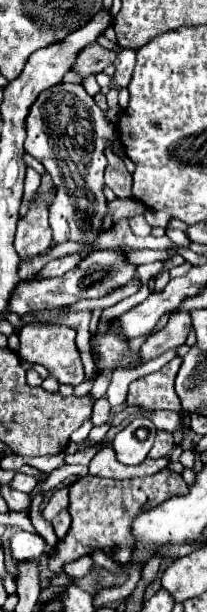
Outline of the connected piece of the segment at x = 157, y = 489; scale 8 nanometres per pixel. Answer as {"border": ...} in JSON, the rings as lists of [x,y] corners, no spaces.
{"border":[[[163,469],[149,477],[135,479],[103,479],[95,475],[79,477],[69,487],[69,515],[71,527],[67,535],[57,543],[55,553],[49,557],[47,567],[51,573],[61,573],[63,567],[83,555],[91,555],[91,551],[103,551],[109,557],[109,551],[117,551],[115,561],[127,565],[131,559],[131,523],[135,515],[147,507],[155,507],[155,503],[163,503],[169,495],[187,495],[187,485],[179,473]]]}

